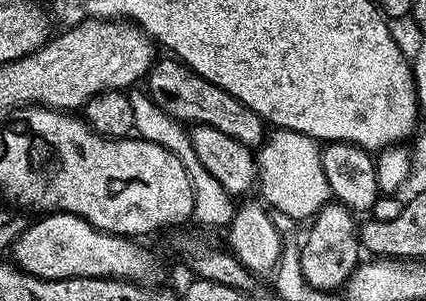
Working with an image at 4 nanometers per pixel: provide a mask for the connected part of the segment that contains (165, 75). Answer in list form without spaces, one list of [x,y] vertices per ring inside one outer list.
[[[155,60],[144,81],[145,88],[156,103],[156,107],[160,107],[168,115],[175,117],[177,121],[189,123],[191,126],[216,127],[216,131],[224,131],[224,135],[251,147],[257,147],[266,140],[268,136],[267,122],[263,121],[260,115],[256,115],[256,111],[244,107],[244,103],[240,103],[240,99],[236,99],[232,95],[228,95],[228,91],[216,87],[216,83],[208,83],[208,79],[196,75],[181,61],[166,60],[170,61]]]

